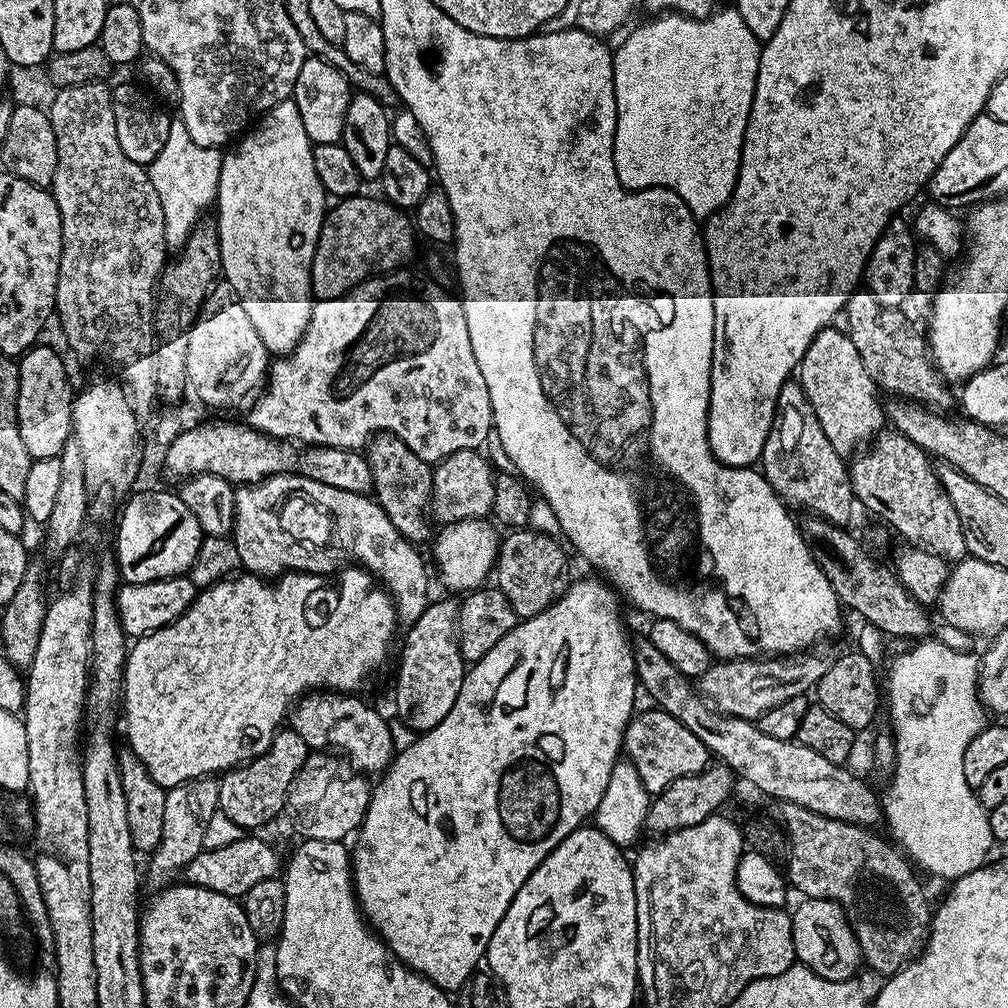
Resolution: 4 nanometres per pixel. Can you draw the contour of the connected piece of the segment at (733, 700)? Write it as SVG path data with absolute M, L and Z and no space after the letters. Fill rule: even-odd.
M817 650L803 654L789 654L783 658L757 658L754 660L720 660L714 662L698 678L698 691L713 708L726 716L739 720L759 721L771 708L795 696L803 696L815 689L826 674L830 656Z

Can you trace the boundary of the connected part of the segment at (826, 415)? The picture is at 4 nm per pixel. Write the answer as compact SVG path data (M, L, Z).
M831 326L823 328L802 358L798 382L810 406L814 406L814 414L818 414L822 434L826 434L839 456L855 457L861 449L871 445L885 427L885 405L882 400L880 404L876 383L866 374L866 366L862 366L862 358L848 334L839 333Z

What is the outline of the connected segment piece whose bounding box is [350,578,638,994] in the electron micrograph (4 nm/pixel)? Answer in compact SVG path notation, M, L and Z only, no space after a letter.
M573 579L566 591L549 608L542 610L537 616L529 616L521 619L517 623L516 628L510 630L510 634L506 634L506 638L502 638L502 642L498 642L498 646L494 646L494 650L490 650L490 654L486 654L486 658L482 658L477 664L471 665L467 669L464 681L462 682L462 690L458 690L458 698L454 702L454 706L450 706L450 714L446 714L446 718L442 718L442 722L438 722L438 726L434 726L428 732L419 733L412 746L407 747L406 750L402 750L401 752L396 752L392 757L391 764L384 769L382 775L377 779L381 780L377 784L375 782L374 787L371 789L368 812L365 814L364 821L359 826L358 835L355 837L355 840L357 839L356 845L354 843L351 845L352 886L356 890L356 900L360 903L360 910L363 912L364 918L368 921L372 931L383 940L384 945L408 968L413 968L421 976L426 977L428 980L433 980L438 987L443 988L449 994L455 993L464 985L467 985L477 971L475 968L479 964L481 967L482 961L488 955L490 938L494 938L494 930L498 930L498 922L502 922L502 918L506 914L510 902L514 902L514 894L518 894L518 890L522 890L526 878L530 878L530 874L534 874L534 870L538 870L538 866L544 861L546 854L550 854L550 850L554 850L554 846L558 846L558 842L562 842L562 838L566 838L574 830L578 830L587 821L584 819L587 816L589 819L595 813L598 802L602 802L602 794L606 794L606 782L610 782L610 770L614 770L617 759L621 755L622 745L624 743L624 731L628 728L628 724L634 715L634 709L632 707L636 704L638 681L636 679L636 671L634 670L630 632L624 629L624 620L620 617L621 597L603 579L595 579Z

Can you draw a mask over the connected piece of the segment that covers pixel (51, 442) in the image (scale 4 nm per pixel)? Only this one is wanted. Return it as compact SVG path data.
M33 346L19 357L20 389L18 390L18 426L22 430L22 442L33 460L54 458L66 446L73 435L72 401L74 388L68 385L68 372L64 360L52 348Z

